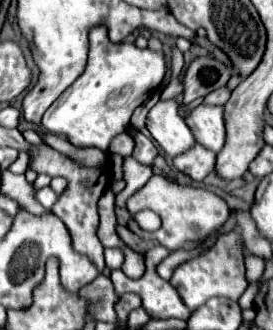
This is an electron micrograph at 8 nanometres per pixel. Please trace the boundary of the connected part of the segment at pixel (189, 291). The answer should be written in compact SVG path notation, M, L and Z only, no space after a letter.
M237 230L221 234L215 240L215 244L211 248L207 248L207 252L201 252L193 260L179 264L169 282L179 290L181 298L185 300L187 306L191 306L191 310L197 310L201 304L205 304L213 296L225 296L231 300L239 300L239 296L249 286L249 282L245 278L243 252L245 252L245 246L243 246L241 234Z

